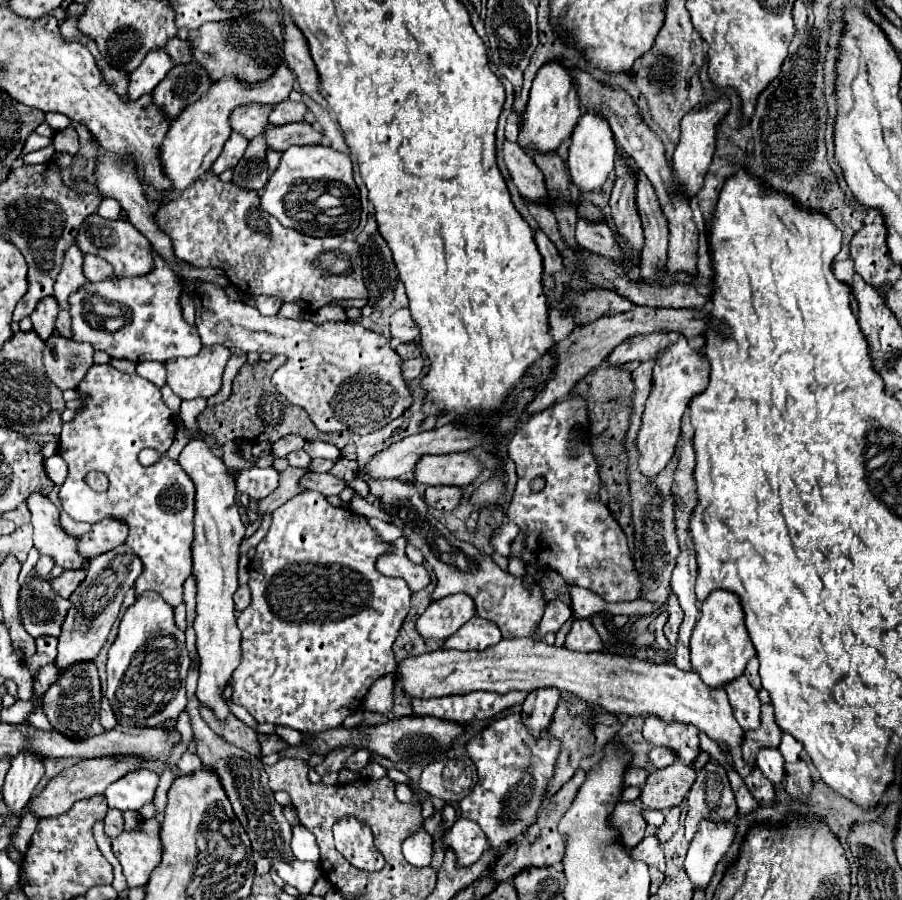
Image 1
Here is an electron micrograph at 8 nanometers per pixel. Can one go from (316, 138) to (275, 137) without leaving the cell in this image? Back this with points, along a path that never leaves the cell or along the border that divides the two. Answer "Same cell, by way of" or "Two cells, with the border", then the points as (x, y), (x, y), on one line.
Same cell, by way of (296, 129)

